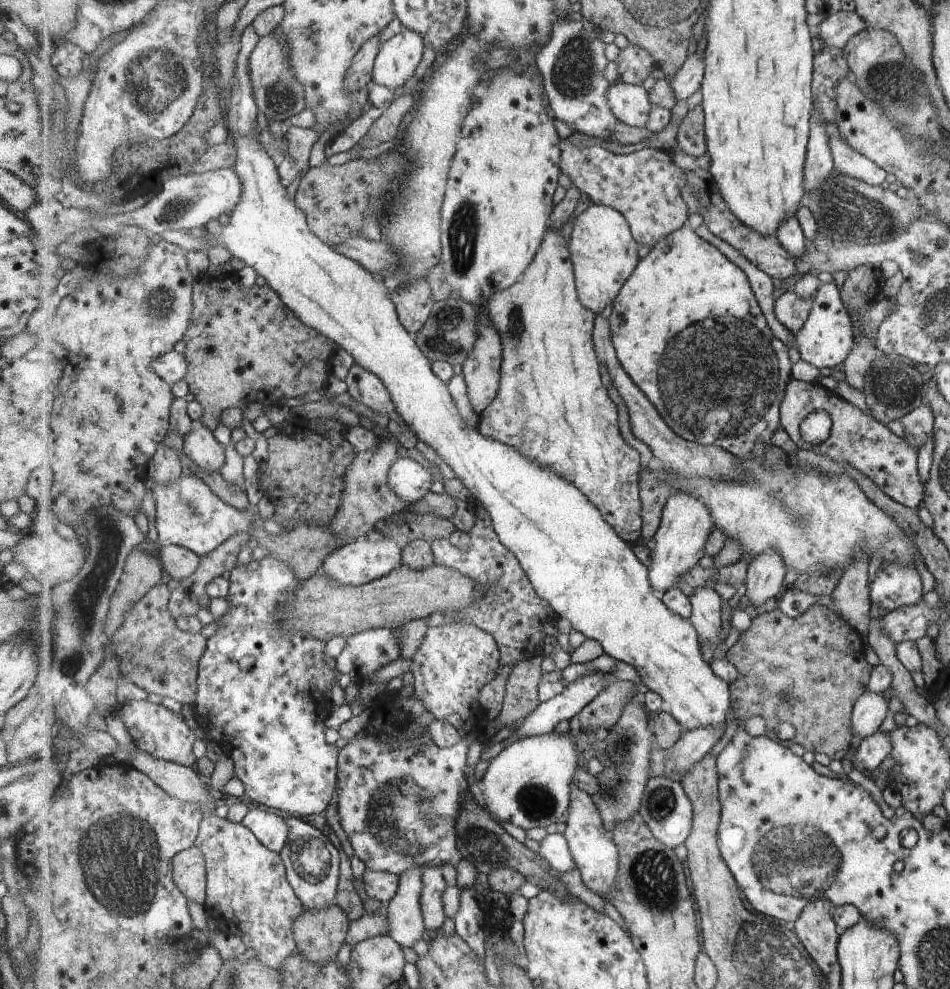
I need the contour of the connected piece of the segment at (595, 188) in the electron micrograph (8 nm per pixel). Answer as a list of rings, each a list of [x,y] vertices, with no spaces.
[[[567,139],[561,140],[561,150],[561,170],[572,181],[572,185],[577,186],[581,192],[589,194],[595,204],[607,204],[619,210],[627,218],[637,243],[653,248],[669,234],[683,228],[683,224],[689,220],[689,208],[681,196],[687,184],[688,171],[675,164],[670,151],[645,147],[638,152],[617,155],[609,152],[603,146],[593,146],[585,141],[572,146]]]

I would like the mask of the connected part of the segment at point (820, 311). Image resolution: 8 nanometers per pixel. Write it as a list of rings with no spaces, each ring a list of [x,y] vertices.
[[[833,282],[821,284],[813,297],[813,308],[803,329],[795,335],[795,345],[802,360],[813,364],[817,369],[833,369],[844,364],[855,344],[853,338],[853,320],[845,306],[839,288]]]

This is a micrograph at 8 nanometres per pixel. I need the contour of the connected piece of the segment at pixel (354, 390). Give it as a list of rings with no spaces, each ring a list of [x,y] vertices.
[[[353,364],[345,380],[349,386],[348,393],[354,401],[381,415],[387,415],[392,410],[396,411],[389,388],[381,378],[377,377],[377,374]]]

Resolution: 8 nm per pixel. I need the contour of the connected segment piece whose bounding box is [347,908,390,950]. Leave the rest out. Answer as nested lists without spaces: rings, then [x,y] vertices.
[[[386,908],[375,914],[363,914],[360,919],[351,922],[347,945],[353,950],[361,942],[389,932],[390,925]]]

